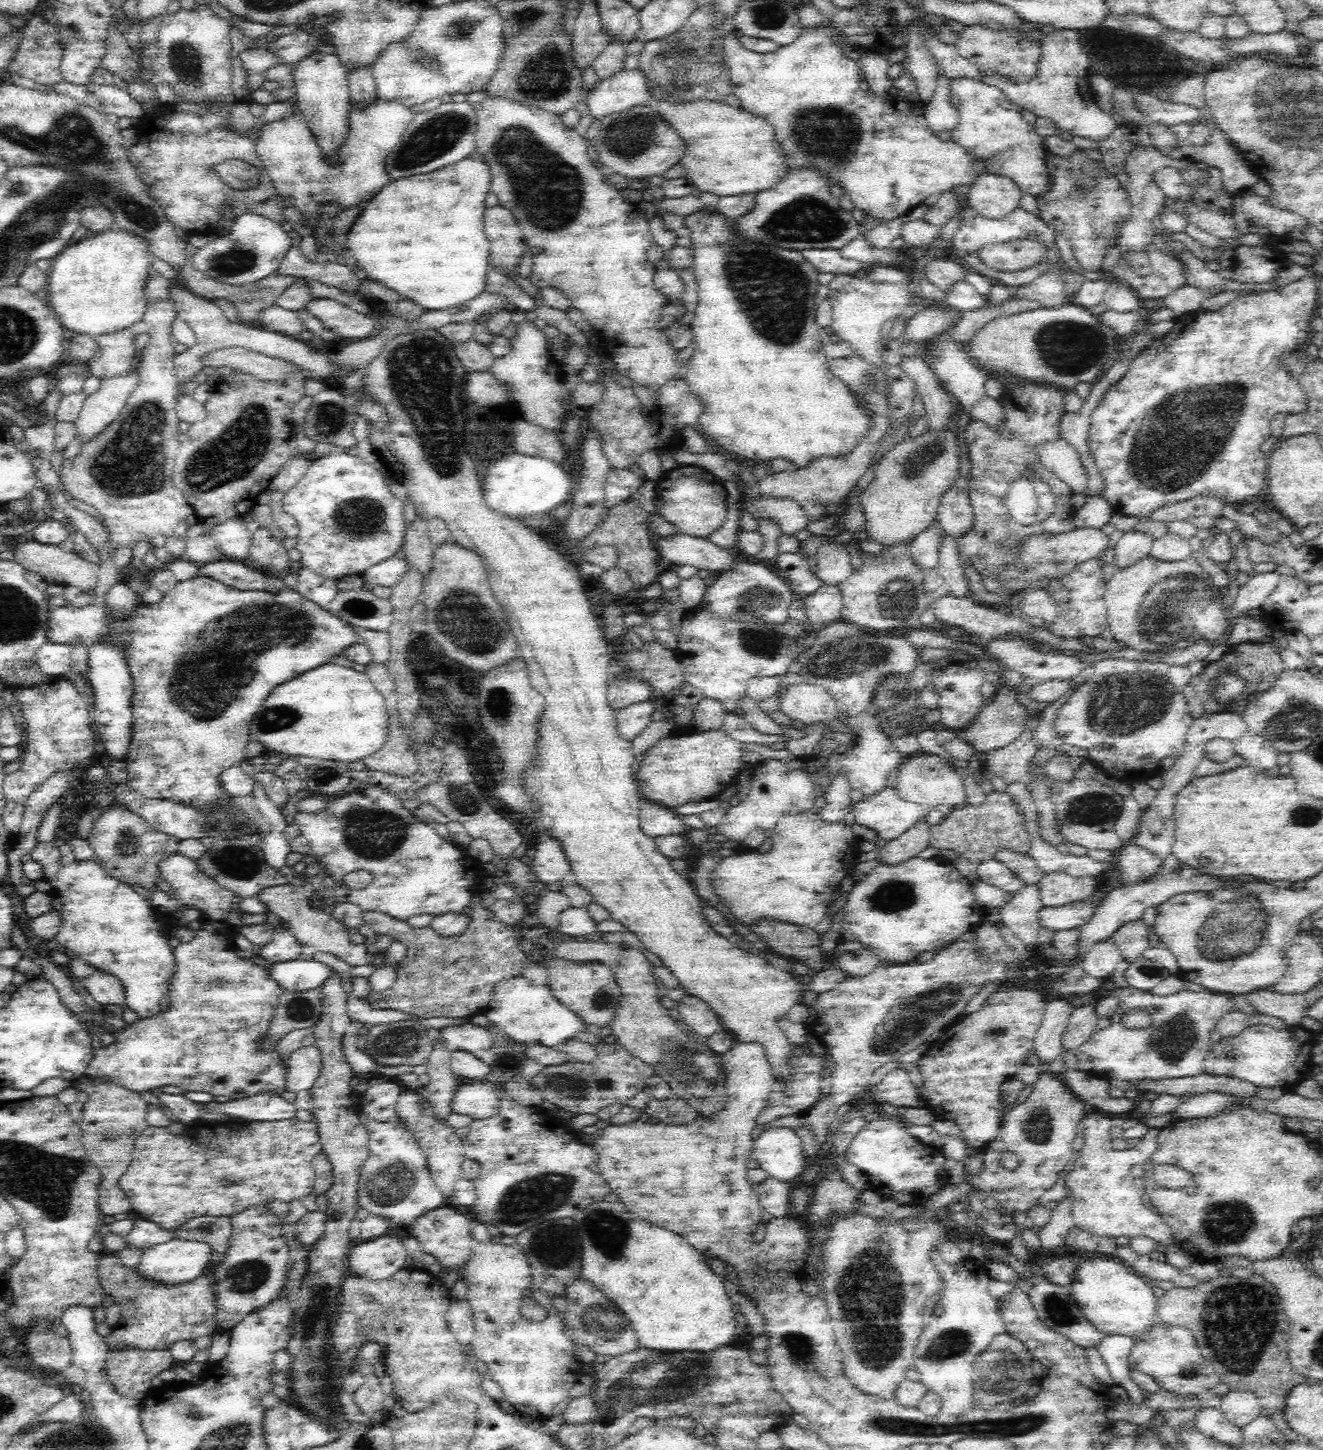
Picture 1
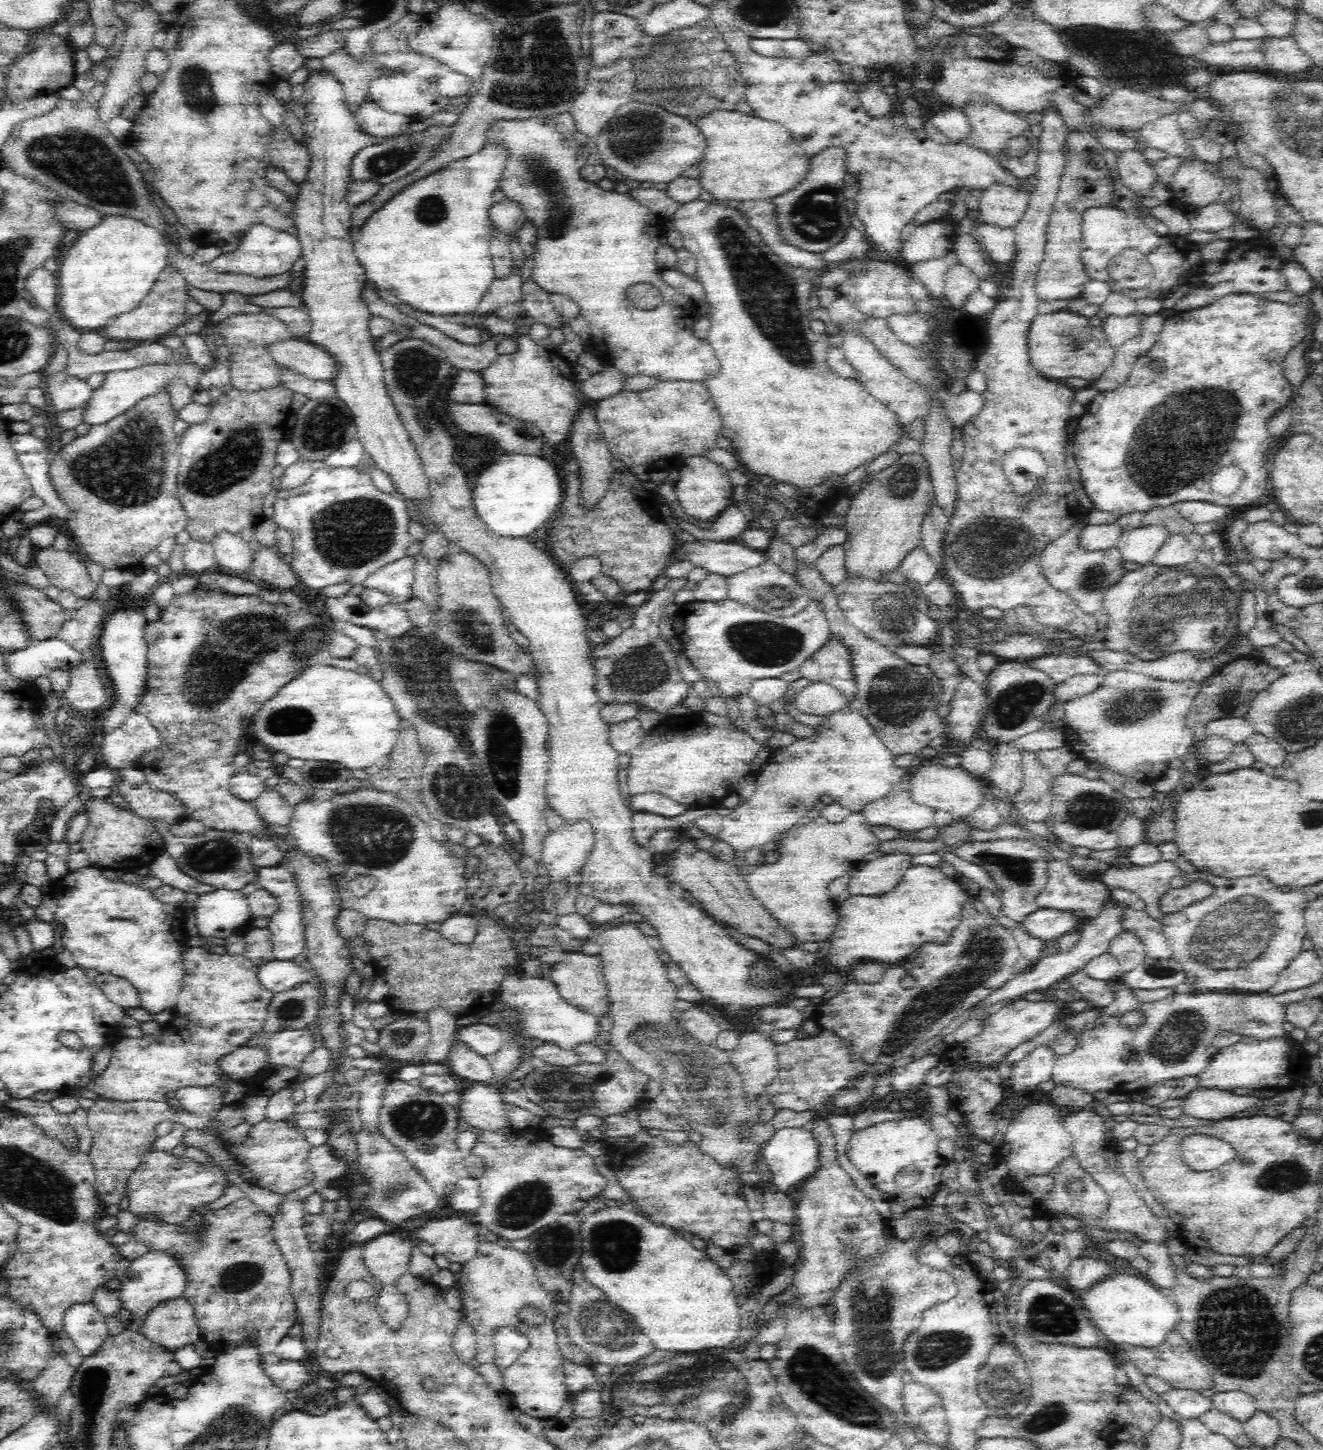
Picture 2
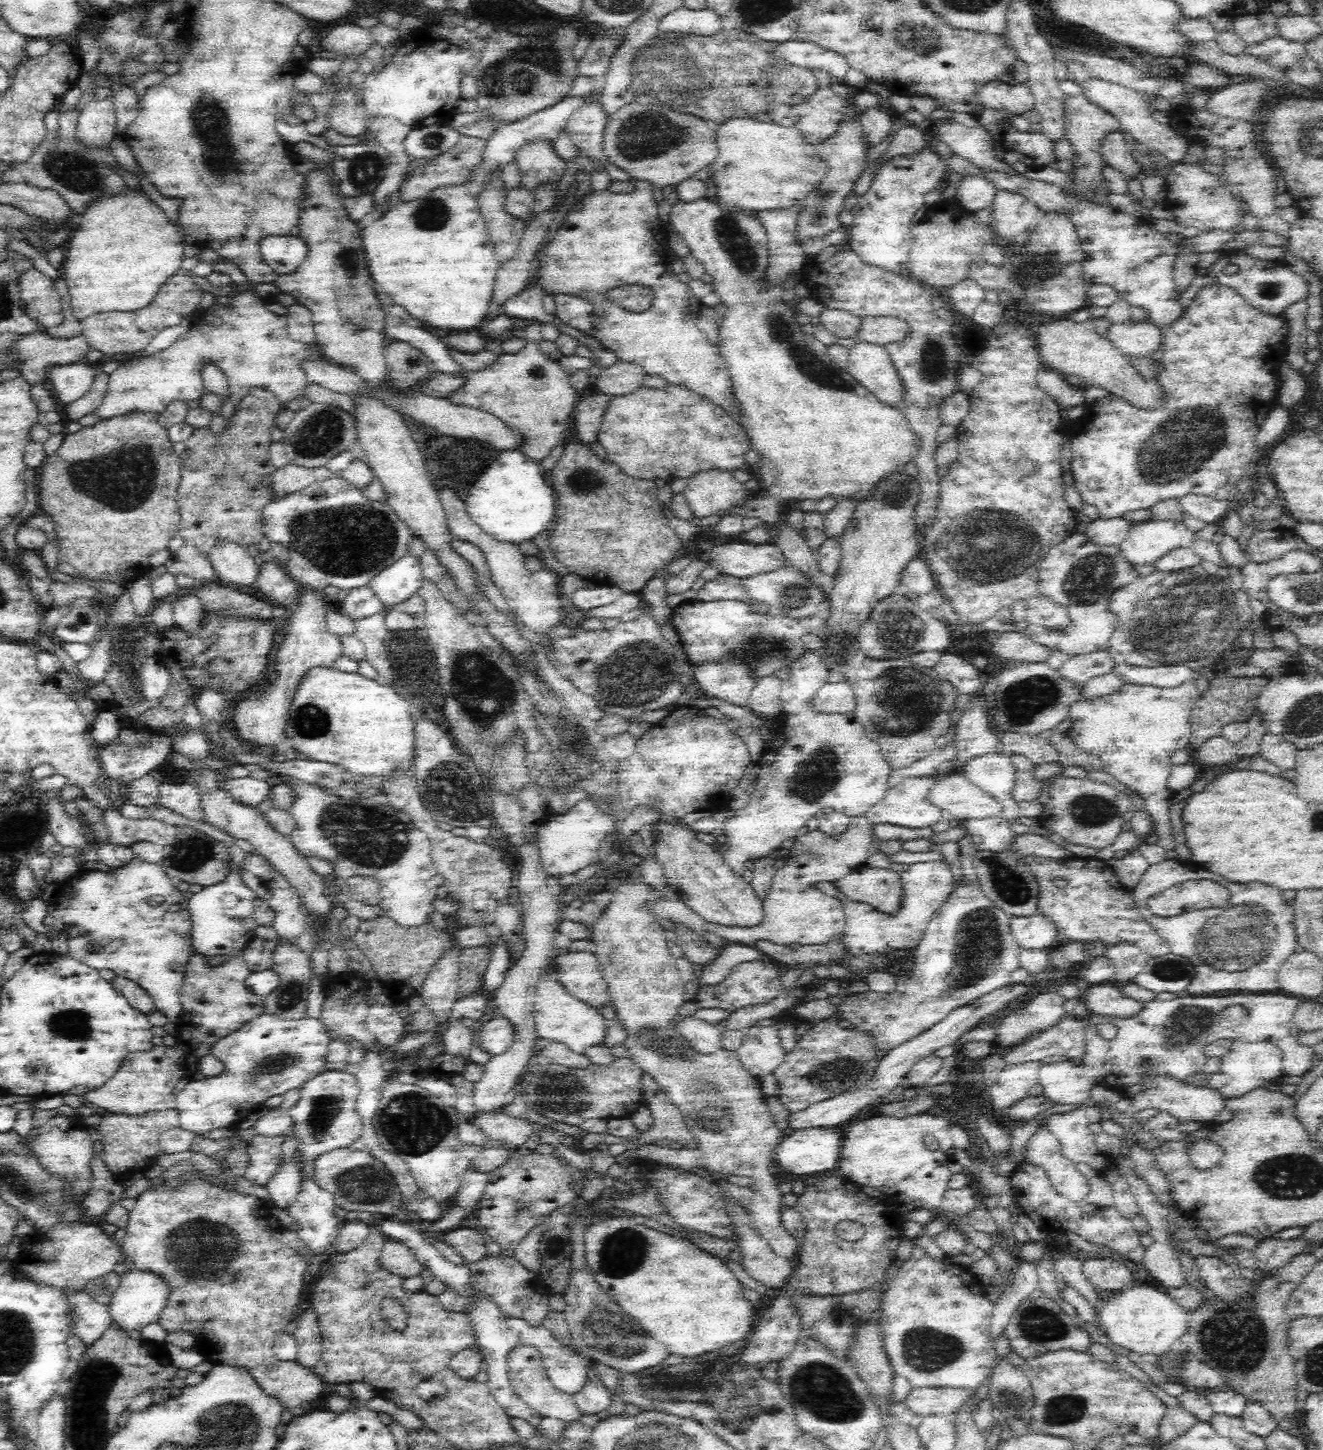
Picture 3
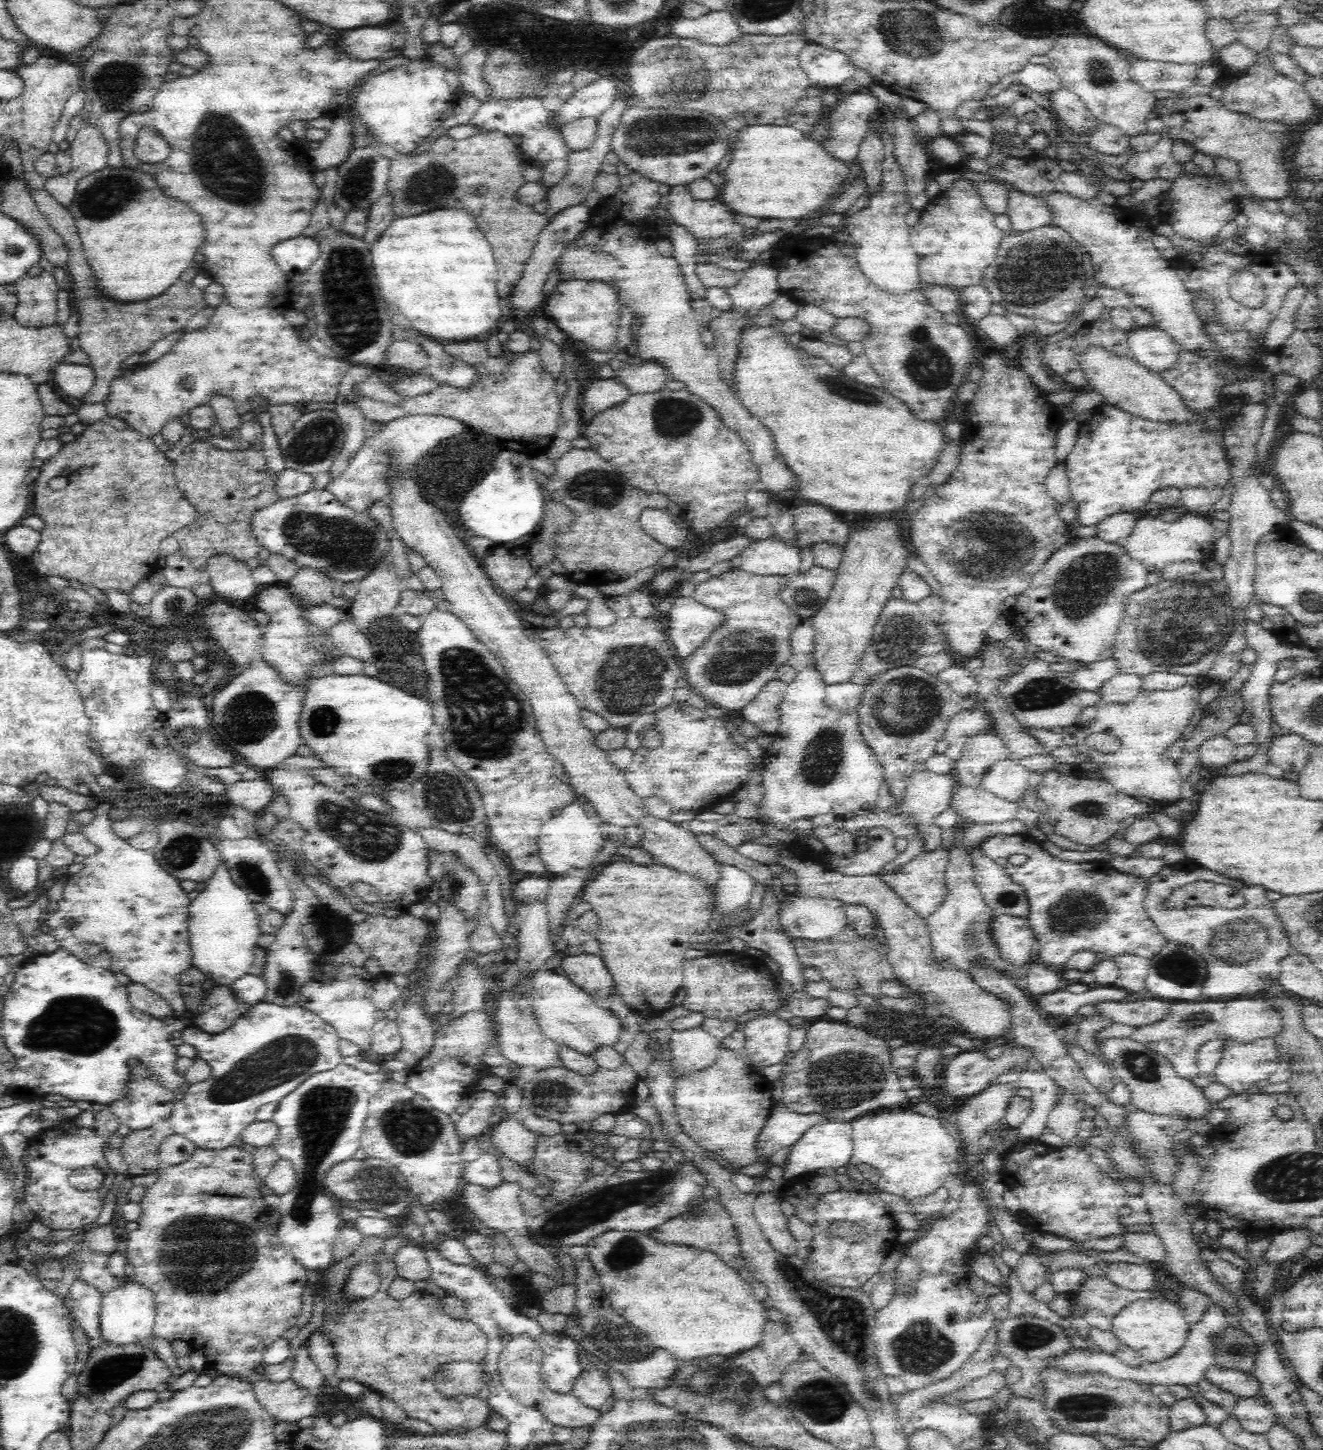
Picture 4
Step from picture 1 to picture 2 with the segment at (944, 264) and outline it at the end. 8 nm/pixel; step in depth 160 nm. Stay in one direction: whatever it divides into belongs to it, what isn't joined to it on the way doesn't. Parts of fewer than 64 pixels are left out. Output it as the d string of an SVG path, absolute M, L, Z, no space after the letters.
M962 264L954 265L945 274L944 296L947 306L963 310L970 295L979 289L980 279Z

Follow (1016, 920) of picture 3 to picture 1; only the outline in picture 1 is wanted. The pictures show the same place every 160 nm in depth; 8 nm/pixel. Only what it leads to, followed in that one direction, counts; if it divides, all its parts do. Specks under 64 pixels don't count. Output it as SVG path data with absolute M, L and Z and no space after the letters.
M1098 901L1067 904L1066 906L1042 907L1038 911L1040 928L1053 933L1081 927L1094 914Z

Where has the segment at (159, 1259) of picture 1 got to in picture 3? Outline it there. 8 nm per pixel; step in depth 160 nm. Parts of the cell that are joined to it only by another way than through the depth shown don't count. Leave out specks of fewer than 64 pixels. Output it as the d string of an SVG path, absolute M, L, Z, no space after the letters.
M132 1267L122 1268L118 1288L114 1291L108 1302L108 1317L110 1324L124 1331L142 1331L145 1326L156 1322L168 1300L168 1283L152 1271L142 1271Z

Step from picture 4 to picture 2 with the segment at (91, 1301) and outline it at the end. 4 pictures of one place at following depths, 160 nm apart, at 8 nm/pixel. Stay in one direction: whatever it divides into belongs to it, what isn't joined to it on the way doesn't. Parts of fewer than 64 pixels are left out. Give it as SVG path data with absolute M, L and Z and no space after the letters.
M80 1302L78 1304L72 1304L70 1308L67 1308L63 1316L63 1330L68 1337L72 1338L76 1352L83 1359L91 1356L95 1352L94 1350L100 1346L101 1342L104 1342L104 1338L109 1335L105 1314L102 1314L92 1302Z

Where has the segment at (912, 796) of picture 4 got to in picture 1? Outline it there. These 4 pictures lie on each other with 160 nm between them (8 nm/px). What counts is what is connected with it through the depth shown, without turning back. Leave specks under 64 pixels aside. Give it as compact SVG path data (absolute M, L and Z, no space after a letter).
M892 787L852 802L850 809L854 813L855 824L878 832L878 836L886 841L902 836L930 812L928 807L904 800Z

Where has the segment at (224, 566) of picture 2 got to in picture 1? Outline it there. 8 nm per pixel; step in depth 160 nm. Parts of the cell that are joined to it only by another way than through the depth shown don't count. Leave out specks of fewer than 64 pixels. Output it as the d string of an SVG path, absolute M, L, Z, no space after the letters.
M247 518L230 519L212 529L212 540L225 560L245 562L249 557L251 537L246 529L246 521Z

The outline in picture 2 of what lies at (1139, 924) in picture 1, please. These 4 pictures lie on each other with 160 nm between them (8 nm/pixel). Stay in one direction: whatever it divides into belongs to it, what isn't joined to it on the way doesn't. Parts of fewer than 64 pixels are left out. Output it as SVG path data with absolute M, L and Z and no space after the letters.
M1124 931L1112 938L1107 952L1118 961L1123 973L1134 970L1148 958L1142 941L1134 933Z

